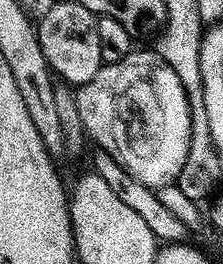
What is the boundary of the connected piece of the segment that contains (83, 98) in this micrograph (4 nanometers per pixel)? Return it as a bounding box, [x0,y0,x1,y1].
[74,48,190,191]

